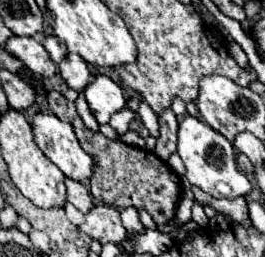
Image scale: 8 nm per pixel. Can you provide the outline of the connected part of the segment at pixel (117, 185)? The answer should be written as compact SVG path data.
M49 91L47 101L49 101L51 111L61 121L73 125L73 131L75 131L83 151L87 151L95 159L95 169L89 179L89 189L97 201L115 205L115 207L129 207L129 205L141 207L153 217L155 223L169 223L175 217L181 187L179 187L179 177L171 171L171 167L165 161L161 161L155 153L147 151L147 149L137 149L123 141L109 141L101 133L91 133L83 125L81 117L77 115L75 105L71 101L67 101L61 93Z

